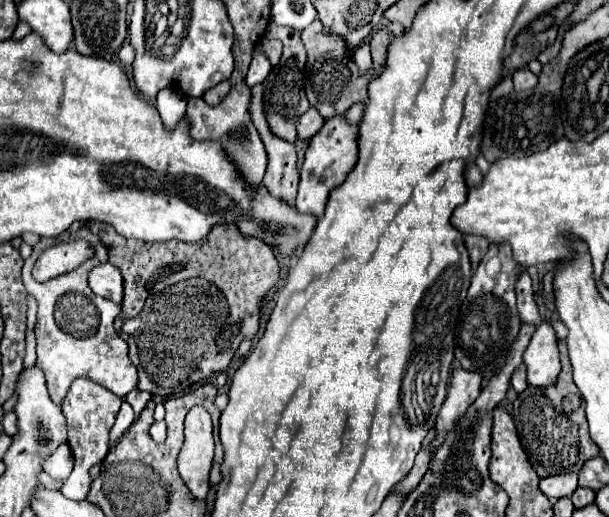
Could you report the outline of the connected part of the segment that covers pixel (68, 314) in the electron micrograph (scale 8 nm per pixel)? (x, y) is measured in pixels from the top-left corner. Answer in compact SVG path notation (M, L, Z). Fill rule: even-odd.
M82 227L74 233L62 233L60 237L46 237L46 239L42 237L38 241L38 245L34 245L32 255L26 259L26 263L22 267L24 287L38 301L38 321L36 321L38 361L36 361L36 365L40 365L40 369L44 369L48 393L52 395L52 401L58 407L62 407L64 393L68 393L68 389L76 377L88 377L92 381L98 381L98 385L104 385L108 391L112 391L118 397L126 397L138 385L136 367L128 359L128 345L114 331L114 319L120 313L120 305L114 301L108 301L104 297L98 297L88 287L90 269L94 269L96 265L102 265L106 261L108 261L108 251L106 251L104 243L100 241L100 237L96 237L88 227ZM80 237L88 239L94 245L96 253L92 259L82 263L78 269L74 269L66 275L48 279L44 283L38 283L32 277L34 261L38 259L38 255L44 249L48 249L50 245L62 243L66 239L80 239ZM50 355L62 355L62 363L50 365Z

